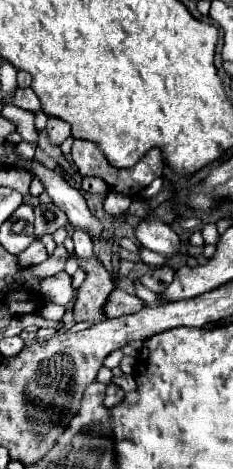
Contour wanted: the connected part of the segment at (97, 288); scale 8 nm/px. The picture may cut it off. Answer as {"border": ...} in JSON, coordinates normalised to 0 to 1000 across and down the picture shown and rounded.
{"border":[[[305,542],[330,550],[339,571],[365,576],[365,597],[348,606],[348,614],[330,618],[330,644],[322,644],[322,682],[391,682],[391,678],[433,678],[442,670],[442,648],[468,631],[468,623],[494,614],[476,584],[451,576],[451,567],[433,559],[416,559],[416,550],[382,550],[382,554],[348,554],[330,542]]]}

